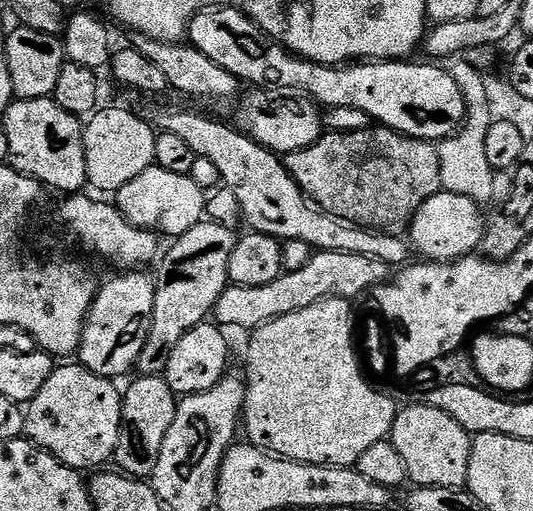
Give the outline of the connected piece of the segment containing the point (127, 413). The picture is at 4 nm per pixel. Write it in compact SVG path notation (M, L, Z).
M166 376L136 378L123 393L123 422L113 461L127 476L147 479L157 467L161 443L169 435L169 427L173 427L177 395L169 387Z

